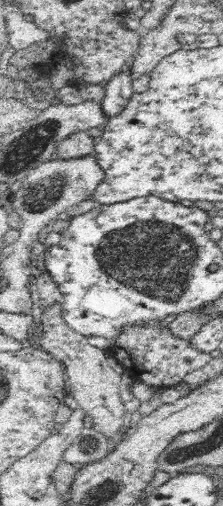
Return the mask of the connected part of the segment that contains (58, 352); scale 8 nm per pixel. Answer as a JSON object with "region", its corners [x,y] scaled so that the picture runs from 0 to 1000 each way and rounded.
{"region":[[[269,593],[193,613],[184,623],[188,668],[175,672],[179,694],[229,698],[242,709],[278,715],[287,729],[287,767],[296,785],[274,800],[323,812],[363,808],[413,826],[413,844],[466,856],[484,868],[534,874],[552,854],[561,804],[543,792],[538,763],[547,741],[529,741],[484,719],[471,692],[413,684],[395,666],[341,658],[283,630]]]}

